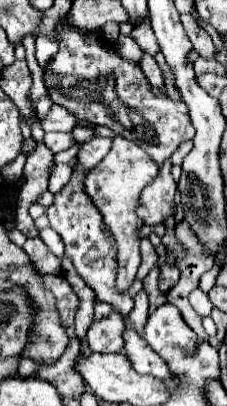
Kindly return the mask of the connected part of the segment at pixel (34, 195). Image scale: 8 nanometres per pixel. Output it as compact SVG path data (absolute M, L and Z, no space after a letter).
M33 119L31 125L31 139L37 143L35 151L27 158L23 175L19 183L19 191L16 200L17 229L29 239L29 237L39 237L39 229L35 227L29 208L36 203L38 197L47 191L51 166L53 166L54 154L43 142L45 131L39 125L39 119Z

